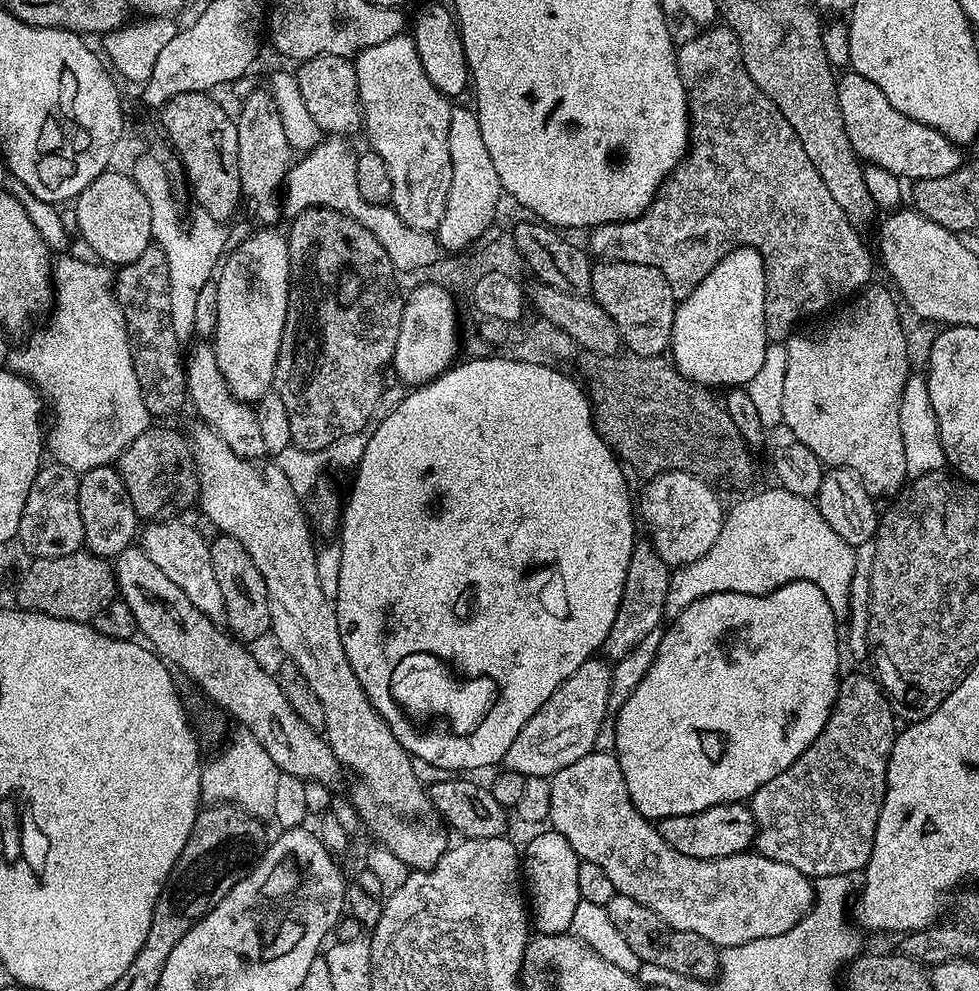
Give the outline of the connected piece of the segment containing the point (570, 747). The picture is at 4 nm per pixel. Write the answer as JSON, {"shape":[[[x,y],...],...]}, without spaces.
{"shape":[[[591,658],[581,664],[576,665],[564,681],[561,682],[557,688],[552,690],[552,693],[544,702],[542,702],[539,709],[534,714],[534,718],[530,718],[530,722],[526,722],[526,726],[522,726],[522,730],[518,730],[518,734],[512,738],[510,742],[510,750],[506,750],[504,759],[502,761],[503,767],[509,772],[517,772],[523,776],[543,776],[551,778],[558,770],[566,770],[566,766],[571,766],[573,762],[578,762],[578,758],[582,758],[587,752],[593,751],[596,746],[596,739],[598,738],[598,730],[602,730],[602,722],[608,713],[608,703],[610,702],[610,682],[612,681],[612,664],[604,658]]]}

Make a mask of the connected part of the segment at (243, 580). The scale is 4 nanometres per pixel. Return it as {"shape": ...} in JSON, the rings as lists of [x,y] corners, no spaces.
{"shape":[[[221,534],[208,546],[210,562],[214,565],[214,578],[222,590],[222,602],[226,617],[226,628],[235,639],[241,642],[260,640],[269,635],[272,626],[270,602],[266,594],[266,582],[254,566],[254,558],[246,554],[246,546],[234,538]]]}

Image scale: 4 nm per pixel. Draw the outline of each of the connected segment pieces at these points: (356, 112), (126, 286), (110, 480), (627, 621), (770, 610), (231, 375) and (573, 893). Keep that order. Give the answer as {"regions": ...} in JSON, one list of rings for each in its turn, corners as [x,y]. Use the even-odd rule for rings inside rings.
{"regions":[[[[315,56],[303,61],[295,69],[298,90],[302,90],[302,102],[310,110],[310,118],[318,122],[321,133],[351,137],[351,132],[359,133],[362,128],[360,99],[356,85],[356,70],[351,59],[342,56]]],[[[150,246],[142,250],[142,254],[134,258],[134,262],[119,265],[115,277],[116,301],[128,327],[128,341],[134,358],[134,374],[138,374],[138,386],[142,386],[142,402],[146,402],[149,417],[172,416],[188,400],[188,383],[184,377],[182,342],[178,334],[174,334],[174,326],[170,322],[170,266],[166,262],[166,254],[161,248]]],[[[103,464],[78,476],[78,514],[82,514],[83,547],[93,556],[114,558],[122,550],[133,547],[138,536],[138,517],[134,502],[130,502],[130,490],[122,482],[115,467]]],[[[644,538],[637,543],[632,550],[630,566],[626,566],[626,582],[622,590],[622,602],[618,602],[618,614],[614,614],[614,626],[610,626],[610,634],[606,634],[606,640],[602,652],[609,661],[615,662],[626,658],[650,630],[661,627],[665,619],[664,607],[666,606],[666,590],[668,589],[668,577],[670,569],[662,558],[652,549],[651,539]]],[[[795,580],[794,582],[790,582],[786,586],[782,586],[778,590],[774,590],[765,596],[751,596],[750,594],[738,594],[737,592],[710,594],[704,598],[698,598],[690,606],[686,606],[686,610],[682,610],[682,614],[678,614],[678,618],[671,620],[667,627],[664,628],[664,637],[658,646],[658,654],[654,658],[650,670],[646,670],[642,682],[638,682],[634,694],[630,694],[630,698],[626,698],[622,710],[616,716],[616,751],[614,755],[616,761],[620,764],[622,774],[626,778],[626,790],[630,790],[630,802],[634,802],[638,814],[642,814],[647,820],[659,822],[666,818],[670,818],[671,816],[685,816],[686,814],[701,812],[710,806],[744,802],[755,794],[758,790],[758,786],[766,786],[766,782],[770,782],[770,778],[774,778],[774,774],[782,774],[782,770],[786,770],[791,766],[791,764],[793,764],[795,760],[797,760],[798,757],[808,749],[810,742],[814,742],[814,738],[818,738],[818,734],[822,734],[822,730],[830,718],[832,707],[836,701],[838,677],[841,675],[840,648],[842,652],[841,641],[840,644],[836,641],[836,624],[838,624],[838,617],[834,614],[834,610],[830,610],[830,602],[826,602],[826,594],[822,594],[822,590],[818,590],[818,586],[814,586],[814,582],[806,582],[805,580]]],[[[268,226],[258,231],[261,232],[246,237],[227,253],[215,281],[218,326],[214,347],[218,368],[222,370],[222,378],[226,378],[226,386],[245,402],[261,400],[273,387],[274,366],[278,362],[288,309],[290,254],[287,239]]],[[[551,828],[536,835],[522,852],[522,878],[535,931],[539,935],[565,935],[573,924],[578,894],[580,859],[570,842]]]]}

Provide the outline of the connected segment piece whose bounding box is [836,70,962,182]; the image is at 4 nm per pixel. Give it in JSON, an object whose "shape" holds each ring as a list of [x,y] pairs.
{"shape":[[[851,70],[844,73],[845,76],[839,77],[836,86],[838,106],[842,110],[842,122],[846,126],[850,146],[854,146],[861,161],[890,170],[890,174],[904,182],[942,178],[960,168],[961,149],[951,140],[947,140],[938,130],[919,124],[914,118],[894,110],[886,94],[882,94],[882,90],[878,90],[870,78],[862,78],[862,74]]]}

